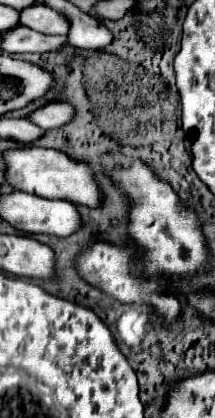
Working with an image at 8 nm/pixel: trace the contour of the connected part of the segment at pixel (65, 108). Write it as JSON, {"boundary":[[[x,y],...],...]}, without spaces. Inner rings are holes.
{"boundary":[[[51,102],[31,114],[31,122],[41,126],[43,130],[61,128],[69,124],[73,118],[75,118],[75,108],[69,102]]]}

